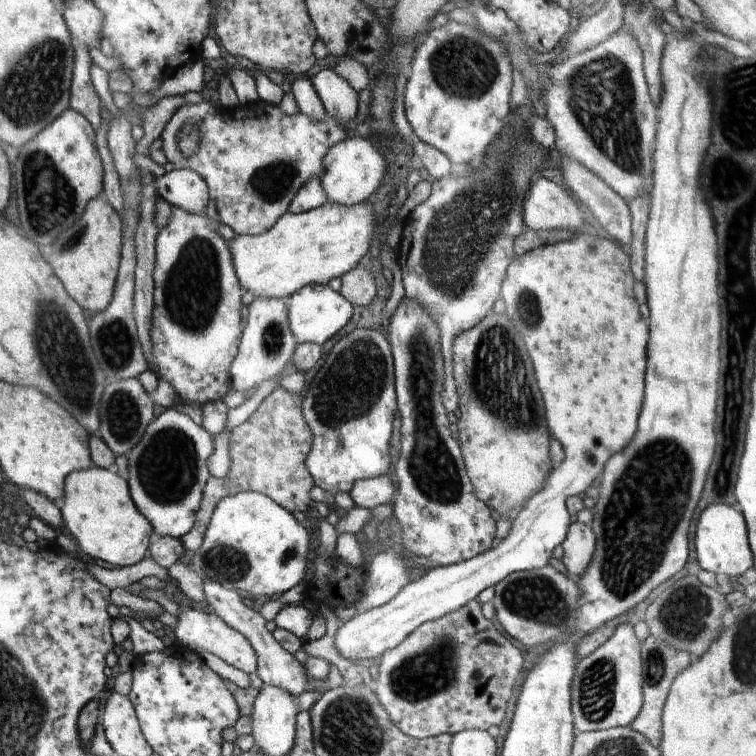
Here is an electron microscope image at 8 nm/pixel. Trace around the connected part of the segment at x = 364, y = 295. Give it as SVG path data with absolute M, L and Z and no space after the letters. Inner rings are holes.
M365 263L356 266L341 276L340 294L355 306L368 306L378 292L374 274Z

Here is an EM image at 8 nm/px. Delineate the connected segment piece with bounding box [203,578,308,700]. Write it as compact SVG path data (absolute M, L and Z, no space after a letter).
M210 578L203 580L203 590L205 603L214 606L214 615L220 617L228 626L236 630L236 632L240 632L256 651L256 656L258 656L256 674L263 684L272 684L276 688L282 688L288 694L292 694L292 698L296 700L308 687L304 666L296 660L296 656L286 651L274 639L272 632L268 632L265 626L266 621L262 615L244 604L243 597L245 595L241 592L228 590L228 588L224 588L222 584L218 584L218 582L210 580Z

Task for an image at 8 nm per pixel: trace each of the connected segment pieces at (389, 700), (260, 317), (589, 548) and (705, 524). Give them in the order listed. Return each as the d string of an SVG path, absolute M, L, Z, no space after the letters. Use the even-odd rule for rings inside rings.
M472 599L468 604L464 604L462 608L454 612L448 612L448 614L436 618L436 620L424 622L424 624L418 626L416 630L412 631L412 634L409 634L400 642L396 648L386 650L377 662L378 678L372 681L370 688L372 688L372 692L376 694L376 698L378 698L390 720L392 720L402 732L411 734L417 738L425 739L426 737L434 737L439 734L455 735L465 730L484 730L484 732L486 732L490 726L500 726L504 720L506 708L508 708L508 700L512 695L512 687L516 684L516 680L520 680L520 671L524 663L524 658L522 658L520 650L510 642L508 636L502 634L502 631L496 627L494 620L484 617L481 604L478 603L476 599Z
M255 298L249 306L248 321L243 328L238 352L230 367L230 385L233 390L248 394L268 378L276 378L291 362L296 340L288 322L286 300L277 298Z
M580 521L570 523L568 534L561 542L564 556L560 560L571 578L580 580L590 568L596 550L596 534L591 525Z
M726 504L708 506L698 520L694 540L701 568L714 573L722 580L740 581L741 575L754 564L747 532L744 517L736 508Z

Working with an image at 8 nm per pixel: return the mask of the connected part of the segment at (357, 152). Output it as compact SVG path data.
M346 136L337 142L324 157L324 174L320 176L320 184L326 194L326 202L338 206L354 206L365 201L376 192L386 174L386 158L382 147L374 144L370 138Z

